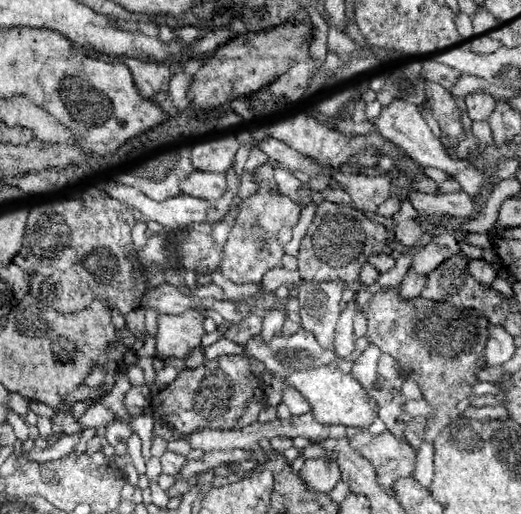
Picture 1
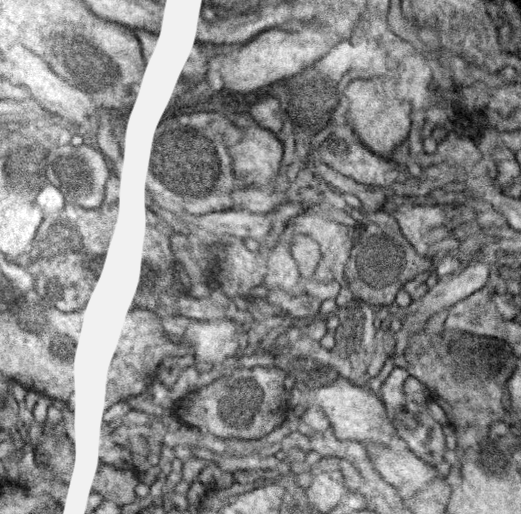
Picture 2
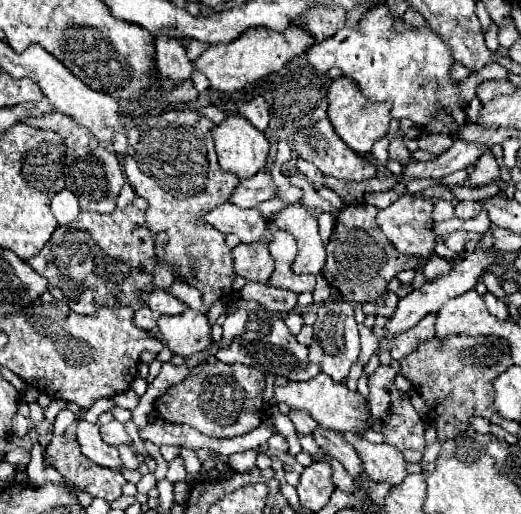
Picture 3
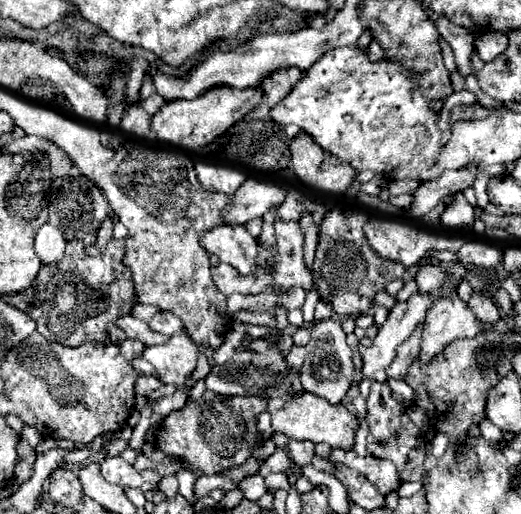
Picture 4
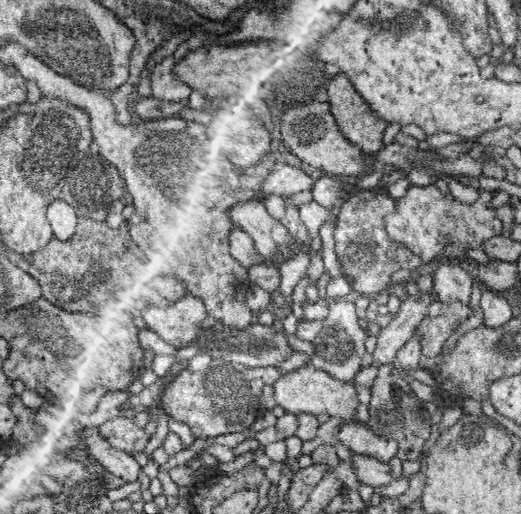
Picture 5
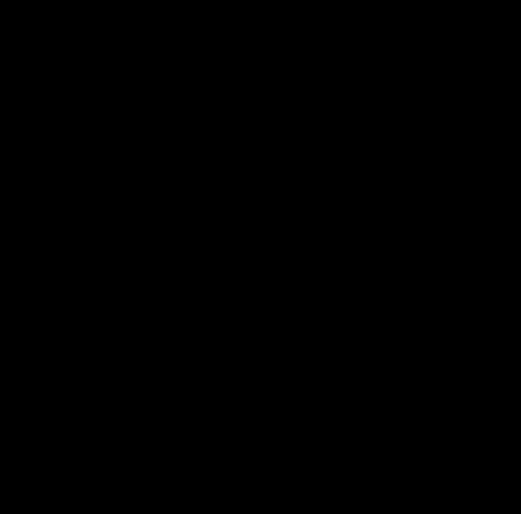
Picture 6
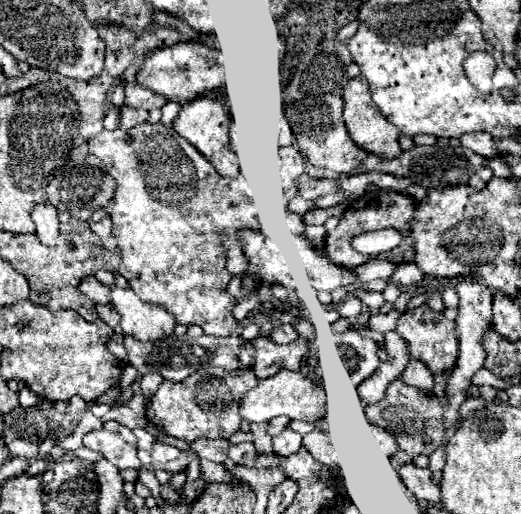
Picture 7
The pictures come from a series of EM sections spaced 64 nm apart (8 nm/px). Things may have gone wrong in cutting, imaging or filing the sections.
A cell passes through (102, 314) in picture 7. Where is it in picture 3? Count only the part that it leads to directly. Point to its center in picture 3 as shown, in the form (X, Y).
(147, 319)

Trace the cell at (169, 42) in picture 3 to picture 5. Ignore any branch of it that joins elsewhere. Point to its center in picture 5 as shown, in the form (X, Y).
(166, 86)

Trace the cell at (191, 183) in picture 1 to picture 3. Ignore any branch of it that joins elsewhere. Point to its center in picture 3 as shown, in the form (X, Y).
(259, 189)

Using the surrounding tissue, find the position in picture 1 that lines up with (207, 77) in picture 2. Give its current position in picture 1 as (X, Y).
(168, 98)

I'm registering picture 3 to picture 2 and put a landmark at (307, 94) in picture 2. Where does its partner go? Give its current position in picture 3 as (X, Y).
(292, 91)

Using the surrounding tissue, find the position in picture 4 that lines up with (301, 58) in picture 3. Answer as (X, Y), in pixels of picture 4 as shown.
(263, 114)

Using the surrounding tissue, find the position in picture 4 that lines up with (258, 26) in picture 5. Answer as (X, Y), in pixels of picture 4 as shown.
(221, 76)

